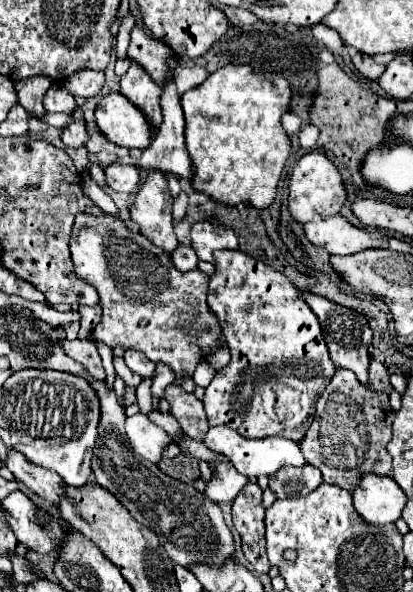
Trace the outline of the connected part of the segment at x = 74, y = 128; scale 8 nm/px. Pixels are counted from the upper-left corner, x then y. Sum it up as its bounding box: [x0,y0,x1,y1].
[62,108,88,148]

